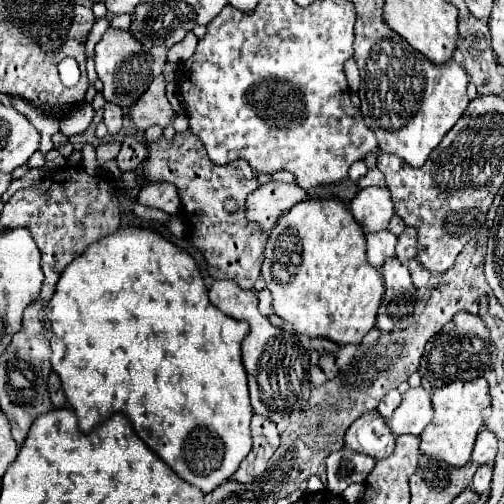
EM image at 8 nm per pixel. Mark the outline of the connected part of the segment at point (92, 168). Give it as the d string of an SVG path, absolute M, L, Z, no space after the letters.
M85 144L83 150L81 150L81 154L83 154L83 168L89 174L95 174L99 170L99 166L95 162L95 148L93 148L93 144Z

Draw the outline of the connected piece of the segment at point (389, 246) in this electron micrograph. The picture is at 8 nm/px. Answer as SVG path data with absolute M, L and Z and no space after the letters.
M377 232L377 234L365 234L367 236L367 260L375 270L381 270L385 260L395 258L395 246L397 246L397 236L387 232Z

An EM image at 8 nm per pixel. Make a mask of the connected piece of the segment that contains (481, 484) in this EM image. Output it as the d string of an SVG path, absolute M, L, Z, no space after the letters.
M481 466L475 476L473 476L473 484L471 484L471 490L477 492L481 498L487 496L489 492L489 484L491 484L491 468L489 466Z

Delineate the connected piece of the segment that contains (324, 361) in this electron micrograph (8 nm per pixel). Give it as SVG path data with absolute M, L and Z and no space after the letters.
M325 352L325 354L319 358L319 366L321 366L321 370L327 374L329 380L333 380L333 378L339 374L339 368L337 368L337 364L335 364L335 356L329 354L329 352Z

